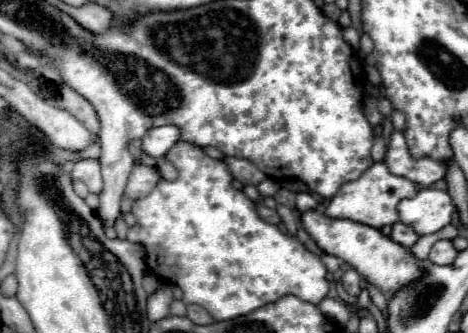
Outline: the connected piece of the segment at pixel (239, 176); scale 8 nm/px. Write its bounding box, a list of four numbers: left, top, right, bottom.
[227,157,267,185]

